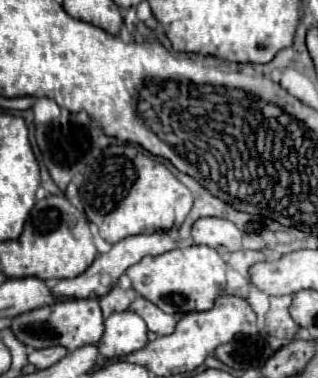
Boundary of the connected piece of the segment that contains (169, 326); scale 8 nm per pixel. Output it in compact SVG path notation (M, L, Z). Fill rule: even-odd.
M136 298L130 306L132 312L136 312L138 316L144 318L146 326L150 332L154 332L156 336L166 336L166 334L172 334L174 328L176 328L176 316L170 316L166 312L162 312L156 304L152 304L150 300L146 298Z

